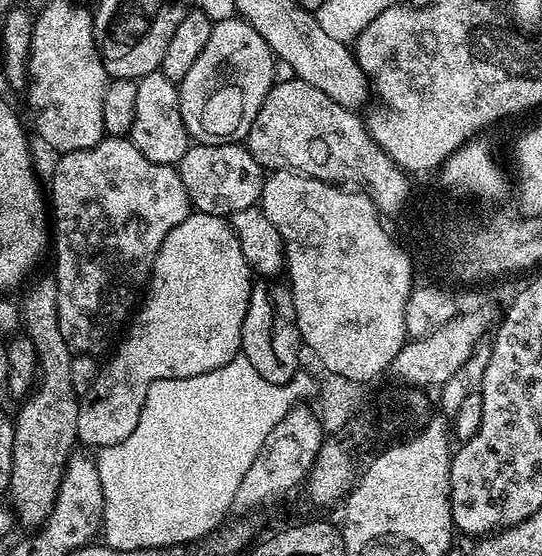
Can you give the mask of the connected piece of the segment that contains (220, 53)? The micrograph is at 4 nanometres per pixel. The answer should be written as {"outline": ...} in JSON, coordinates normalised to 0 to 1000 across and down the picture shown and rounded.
{"outline":[[[441,32],[424,36],[402,36],[393,41],[387,54],[387,68],[380,76],[380,85],[375,86],[373,97],[365,97],[365,112],[358,112],[358,119],[351,119],[351,128],[343,131],[343,140],[328,146],[332,160],[332,196],[336,198],[336,219],[343,219],[343,234],[349,246],[356,254],[373,259],[441,259],[456,246],[461,227],[469,219],[469,212],[476,205],[476,198],[483,191],[483,183],[491,176],[491,169],[502,160],[509,137],[509,115],[513,117],[511,103],[502,99],[498,83],[483,68],[483,61],[476,61],[476,54],[469,54],[458,41]]]}

